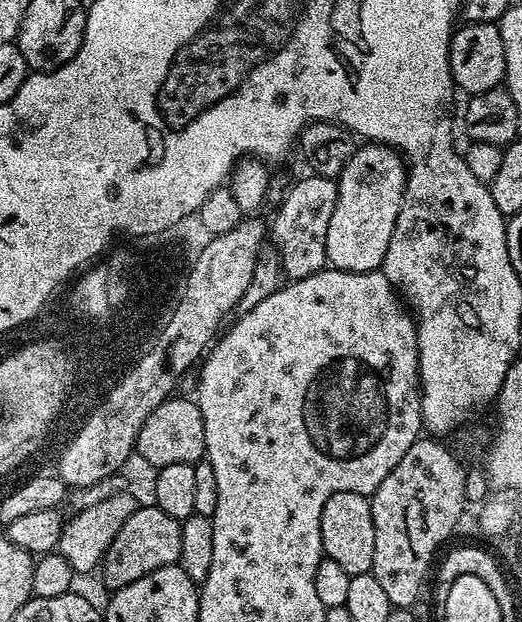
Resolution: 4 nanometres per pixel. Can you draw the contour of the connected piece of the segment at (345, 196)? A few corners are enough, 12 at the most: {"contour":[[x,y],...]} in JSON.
{"contour":[[362,144],[338,173],[326,257],[381,267],[408,166]]}

